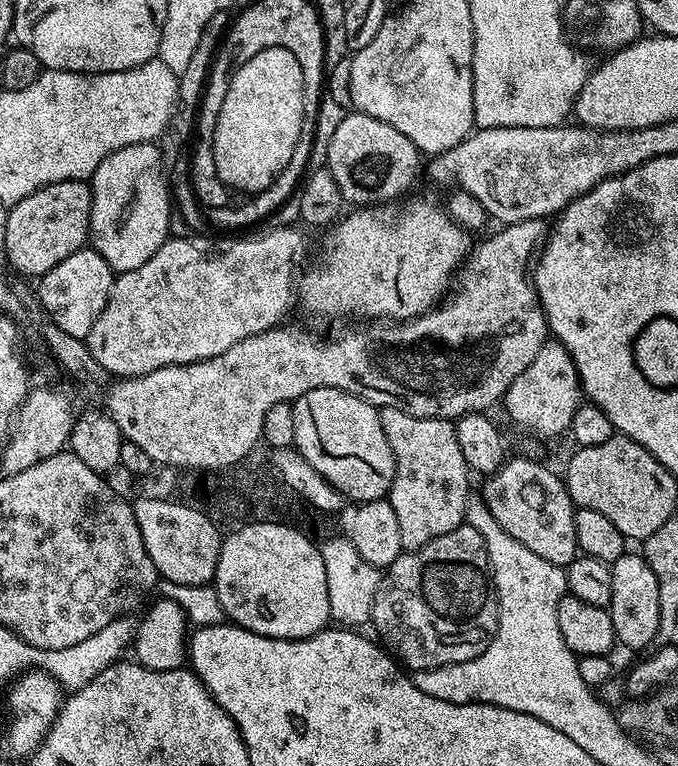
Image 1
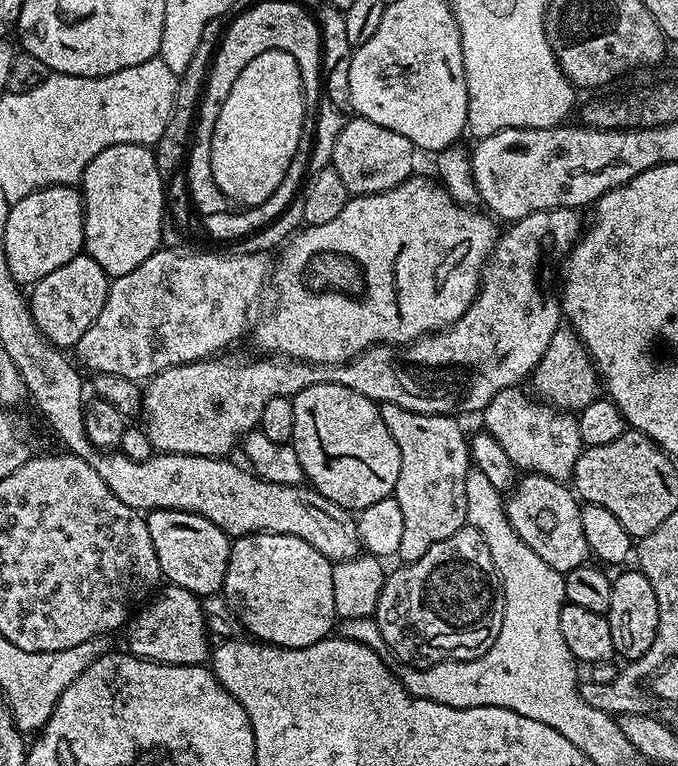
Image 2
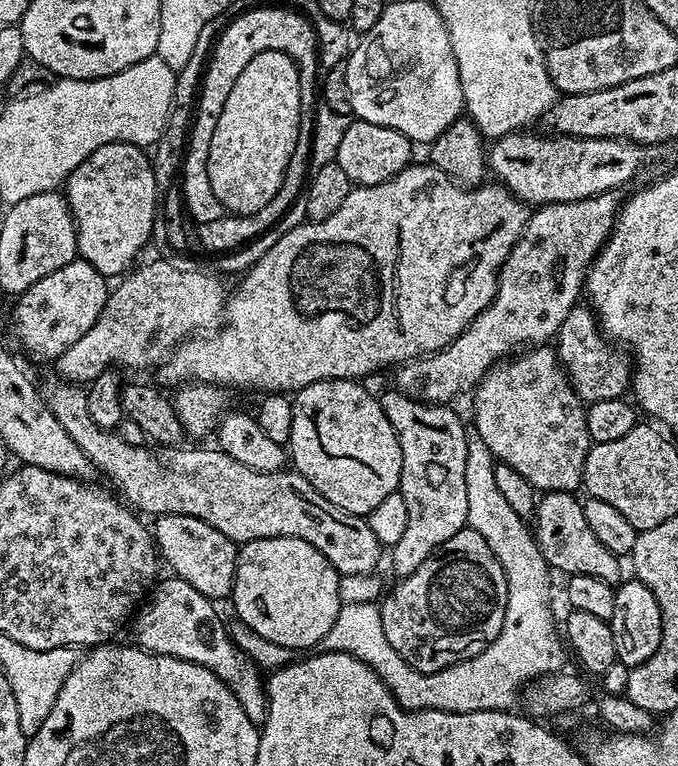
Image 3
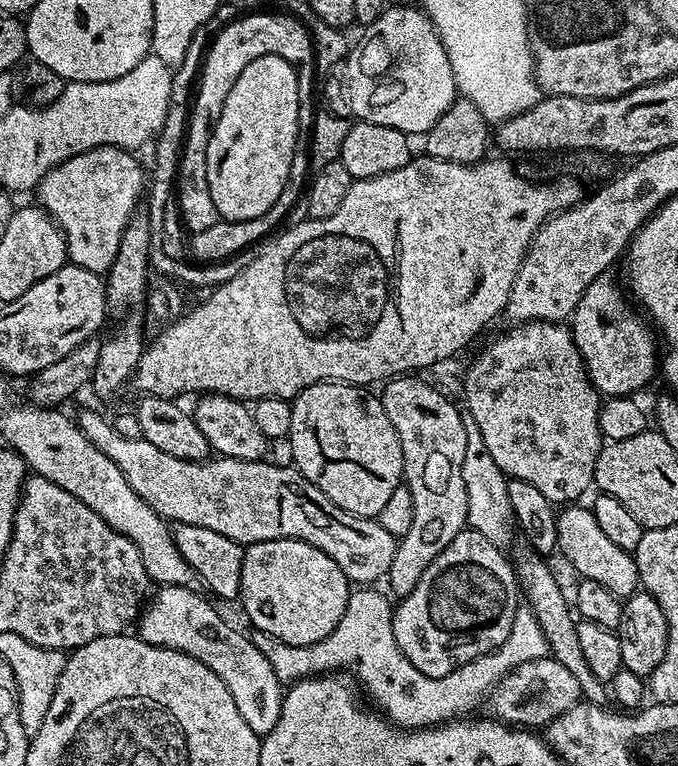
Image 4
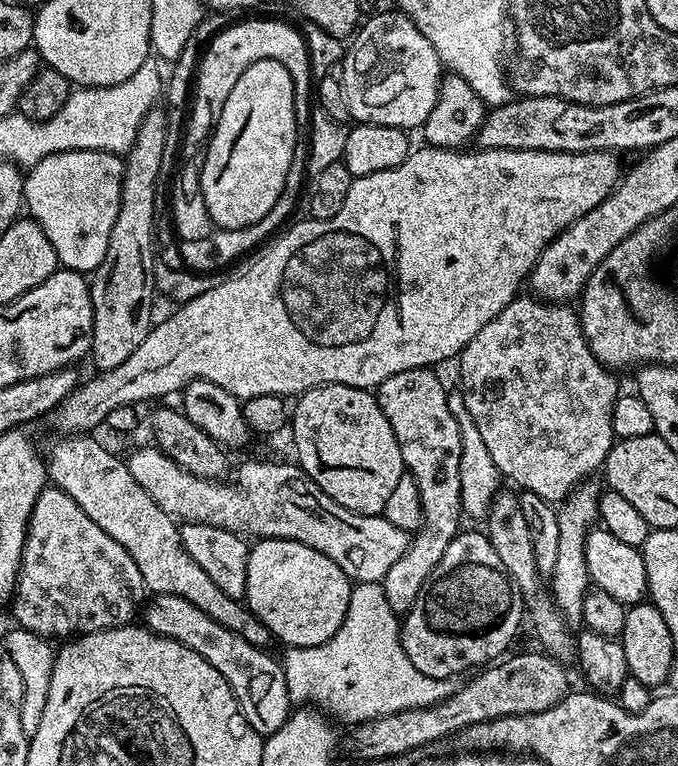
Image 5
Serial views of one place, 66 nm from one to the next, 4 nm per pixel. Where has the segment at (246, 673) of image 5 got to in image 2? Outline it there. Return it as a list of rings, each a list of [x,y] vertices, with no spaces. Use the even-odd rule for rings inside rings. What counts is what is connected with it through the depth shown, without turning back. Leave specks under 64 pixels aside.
[[[168,584],[163,588],[129,621],[129,653],[159,664],[203,665],[209,659],[212,644],[201,599],[184,587]]]

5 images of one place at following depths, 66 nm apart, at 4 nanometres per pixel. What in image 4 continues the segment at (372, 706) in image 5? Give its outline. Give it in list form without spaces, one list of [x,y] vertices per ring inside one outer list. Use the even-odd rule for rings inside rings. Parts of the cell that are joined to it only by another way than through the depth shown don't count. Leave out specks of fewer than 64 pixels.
[[[360,586],[349,591],[346,610],[342,618],[338,618],[338,626],[334,626],[334,630],[326,634],[322,642],[297,648],[291,648],[288,644],[274,646],[270,634],[255,630],[247,633],[248,638],[266,656],[282,682],[295,682],[305,680],[308,676],[343,670],[354,677],[366,696],[368,691],[369,698],[377,704],[373,705],[387,719],[409,730],[439,726],[461,717],[475,704],[483,705],[492,687],[507,672],[522,662],[549,655],[546,636],[538,624],[538,618],[529,607],[520,606],[514,614],[514,626],[510,626],[510,634],[506,634],[506,642],[502,642],[502,646],[450,670],[450,674],[442,678],[430,678],[430,674],[422,674],[422,670],[418,670],[418,666],[414,666],[414,662],[402,654],[392,629],[393,601],[376,590],[372,586]]]

